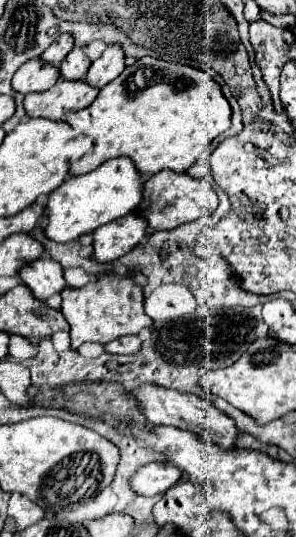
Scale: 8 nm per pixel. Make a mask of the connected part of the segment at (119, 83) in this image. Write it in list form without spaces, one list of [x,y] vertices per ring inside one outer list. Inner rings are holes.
[[[145,55],[145,57],[137,59],[133,65],[127,65],[117,79],[113,79],[109,85],[105,85],[89,107],[79,109],[79,111],[69,111],[69,115],[65,115],[65,121],[75,131],[81,131],[81,133],[93,137],[93,141],[95,141],[93,151],[87,153],[85,157],[81,157],[77,163],[73,163],[73,167],[69,171],[71,175],[89,173],[95,167],[99,167],[101,163],[105,163],[107,159],[127,155],[135,161],[137,169],[145,177],[151,177],[161,169],[187,171],[201,157],[201,151],[207,151],[209,143],[231,127],[231,105],[225,99],[225,95],[221,93],[219,83],[203,69]]]

